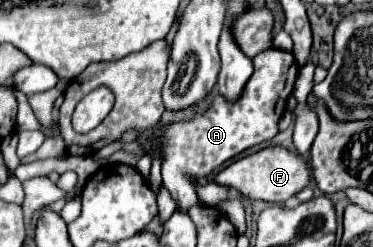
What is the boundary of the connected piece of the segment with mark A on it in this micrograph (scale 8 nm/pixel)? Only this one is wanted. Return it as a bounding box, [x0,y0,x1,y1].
[141,48,297,212]

